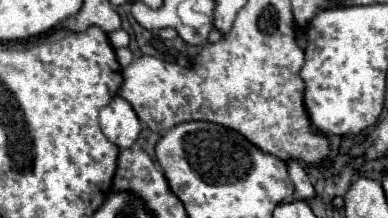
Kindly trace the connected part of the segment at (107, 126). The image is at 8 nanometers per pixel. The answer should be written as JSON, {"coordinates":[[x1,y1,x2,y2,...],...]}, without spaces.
{"coordinates":[[115,96,101,108,99,124,103,134,119,148,131,148,141,132,141,122,135,110,121,96]]}

